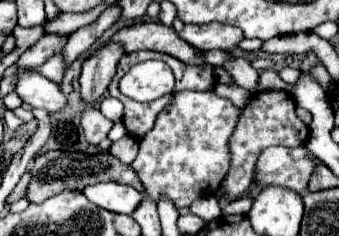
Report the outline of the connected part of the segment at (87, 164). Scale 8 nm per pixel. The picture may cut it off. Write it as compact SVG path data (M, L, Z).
M46 151L30 163L30 175L32 175L32 179L30 179L26 195L24 195L30 203L42 203L48 197L52 197L60 191L66 191L66 189L82 191L86 185L92 185L98 181L116 181L116 183L132 185L140 193L144 191L144 185L138 179L138 175L134 173L134 169L130 165L118 161L110 153L88 155L88 153L70 153L70 151Z

